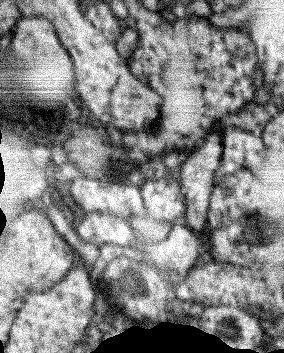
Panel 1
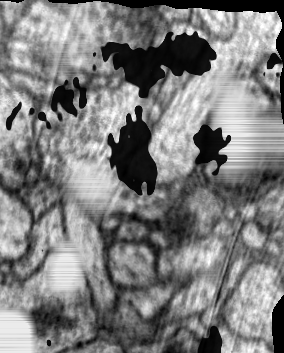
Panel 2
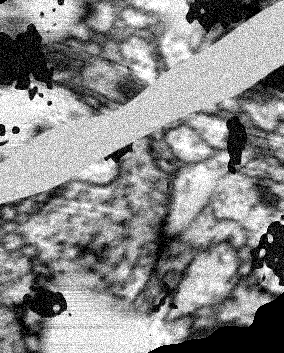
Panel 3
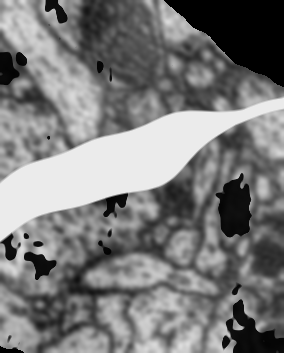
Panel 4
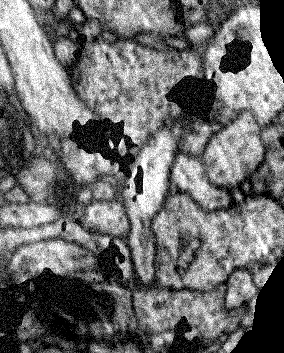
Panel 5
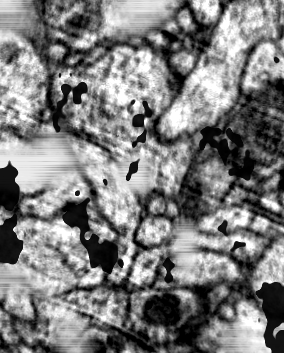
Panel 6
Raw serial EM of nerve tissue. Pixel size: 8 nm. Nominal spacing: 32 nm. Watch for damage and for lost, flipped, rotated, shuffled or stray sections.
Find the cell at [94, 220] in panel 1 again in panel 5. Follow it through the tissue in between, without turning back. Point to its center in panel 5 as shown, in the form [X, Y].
[57, 259]

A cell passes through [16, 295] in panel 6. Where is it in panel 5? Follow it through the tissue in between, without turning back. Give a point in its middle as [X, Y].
[241, 291]

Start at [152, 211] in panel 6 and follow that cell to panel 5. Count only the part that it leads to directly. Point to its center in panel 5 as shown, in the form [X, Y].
[102, 192]

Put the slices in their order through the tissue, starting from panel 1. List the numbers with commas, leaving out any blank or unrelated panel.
1, 2, 3, 4, 5, 6

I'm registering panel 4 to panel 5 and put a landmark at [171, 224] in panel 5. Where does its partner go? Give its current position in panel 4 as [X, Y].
[157, 302]

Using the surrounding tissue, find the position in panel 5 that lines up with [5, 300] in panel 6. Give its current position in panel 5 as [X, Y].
[253, 284]

